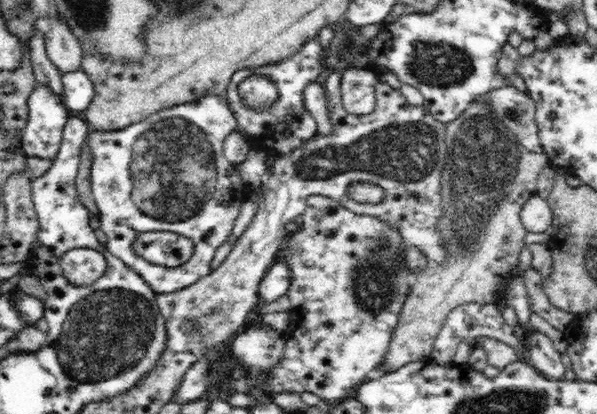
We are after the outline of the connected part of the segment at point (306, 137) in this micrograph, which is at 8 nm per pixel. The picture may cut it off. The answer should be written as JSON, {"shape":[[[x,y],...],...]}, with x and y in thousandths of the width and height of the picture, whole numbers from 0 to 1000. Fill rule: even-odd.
{"shape":[[[529,85],[526,94],[514,99],[514,106],[509,106],[501,123],[474,147],[424,157],[424,162],[400,167],[399,174],[390,176],[377,220],[379,244],[382,244],[384,263],[392,273],[400,316],[414,319],[414,336],[419,341],[422,360],[442,362],[456,379],[472,377],[503,357],[528,331],[533,302],[528,285],[513,266],[508,222],[519,200],[539,198],[551,171],[543,159],[541,116],[544,114],[534,101],[534,85]],[[420,181],[446,181],[461,198],[467,222],[466,244],[452,266],[424,266],[404,251],[400,229],[397,229],[397,205]]]}

